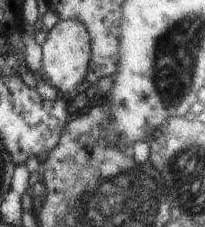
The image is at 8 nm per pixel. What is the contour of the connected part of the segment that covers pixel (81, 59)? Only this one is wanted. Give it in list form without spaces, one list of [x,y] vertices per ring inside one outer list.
[[[61,19],[47,35],[42,43],[41,76],[56,90],[71,93],[86,79],[88,74],[92,50],[90,36],[87,29],[76,20]]]

